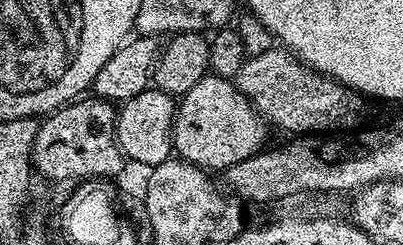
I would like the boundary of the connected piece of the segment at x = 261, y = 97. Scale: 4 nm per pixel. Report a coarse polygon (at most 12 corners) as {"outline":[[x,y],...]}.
{"outline":[[277,45],[235,82],[297,137],[356,128],[366,100]]}

